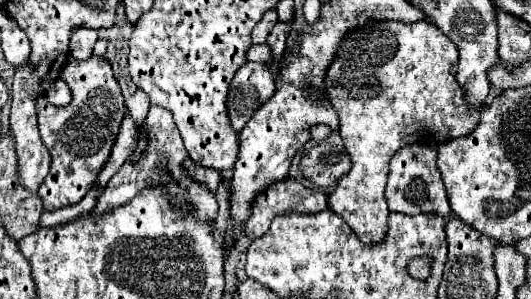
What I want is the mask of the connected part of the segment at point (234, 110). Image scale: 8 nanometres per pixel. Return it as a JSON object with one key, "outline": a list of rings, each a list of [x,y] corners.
{"outline":[[[246,62],[228,88],[228,118],[232,128],[240,132],[254,112],[274,94],[274,74],[266,64]]]}

